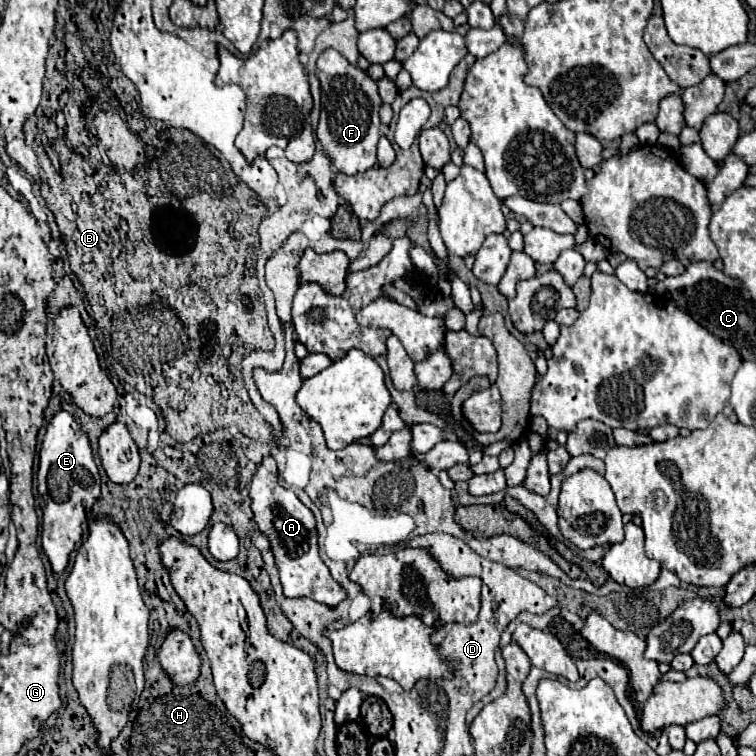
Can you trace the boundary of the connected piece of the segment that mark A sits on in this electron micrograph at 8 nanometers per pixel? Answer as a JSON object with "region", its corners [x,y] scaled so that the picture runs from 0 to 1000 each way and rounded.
{"region":[[[358,602],[348,604],[345,615],[329,639],[332,676],[343,694],[343,702],[356,713],[364,745],[369,753],[377,790],[411,790],[427,800],[446,803],[459,787],[451,774],[438,763],[435,753],[419,729],[419,702],[414,679],[393,660],[393,655],[366,636],[366,612]]]}

